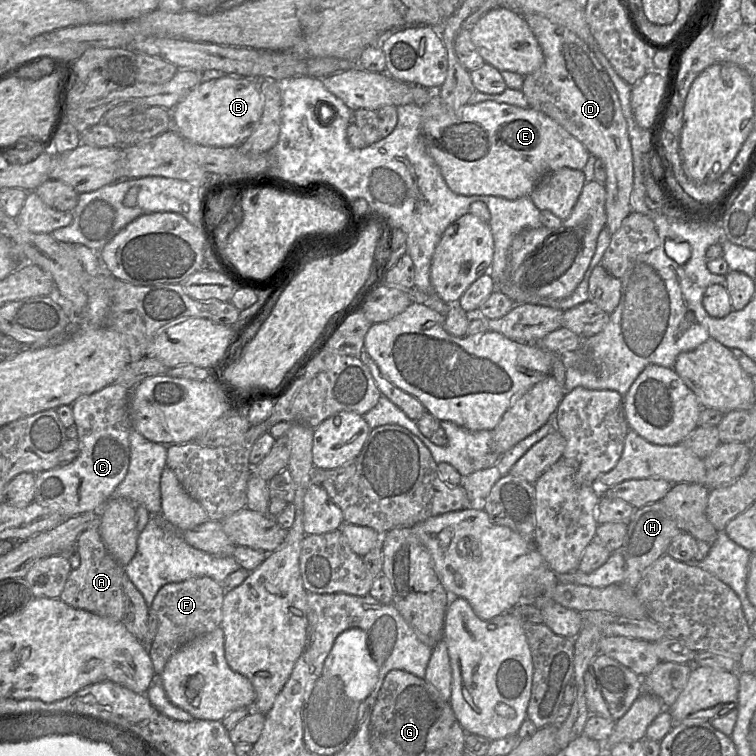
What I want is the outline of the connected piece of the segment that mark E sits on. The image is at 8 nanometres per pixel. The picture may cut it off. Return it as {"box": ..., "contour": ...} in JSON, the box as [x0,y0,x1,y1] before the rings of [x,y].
{"box":[420,91,590,200],"contour":[[[437,91],[420,107],[426,151],[456,194],[516,200],[529,196],[547,173],[564,167],[583,170],[590,155],[561,125],[532,107],[483,101],[454,111],[443,103]]]}

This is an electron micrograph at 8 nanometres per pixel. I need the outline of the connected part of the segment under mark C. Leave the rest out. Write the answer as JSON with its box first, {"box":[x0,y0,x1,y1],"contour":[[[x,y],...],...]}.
{"box":[34,383,131,517],"contour":[[[113,383],[97,392],[79,397],[71,405],[78,434],[79,455],[68,465],[59,465],[36,474],[34,502],[65,517],[97,511],[104,506],[123,481],[129,467],[131,391]]]}

